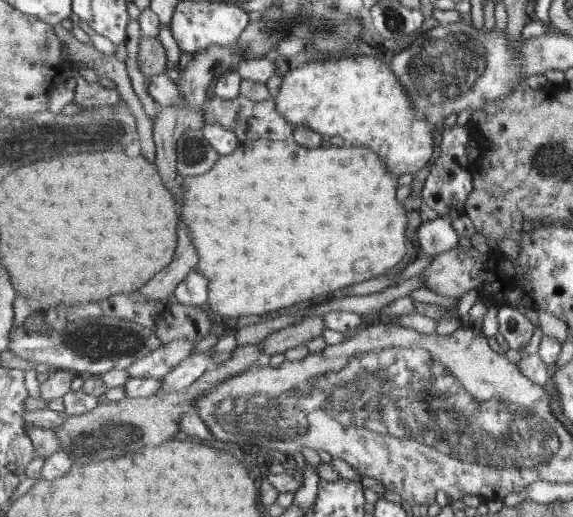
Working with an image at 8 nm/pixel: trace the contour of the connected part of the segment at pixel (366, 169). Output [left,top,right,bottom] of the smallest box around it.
[183,137,409,324]

